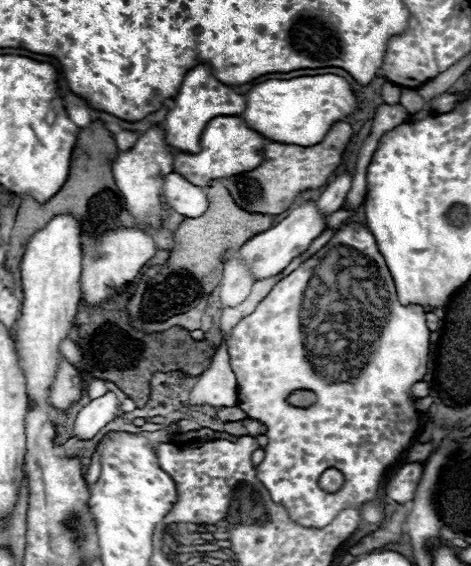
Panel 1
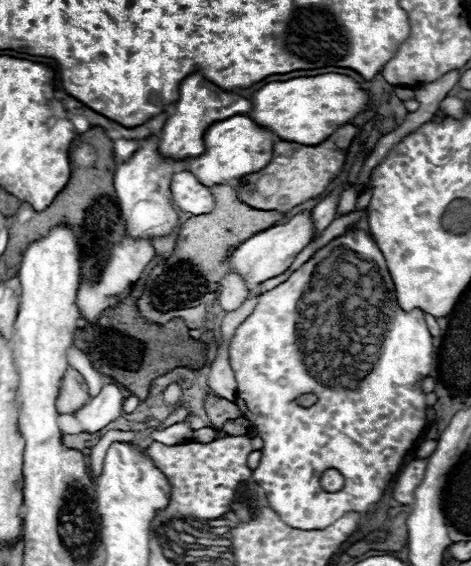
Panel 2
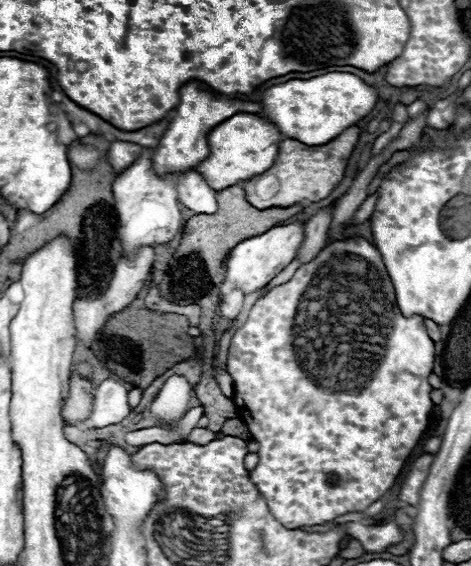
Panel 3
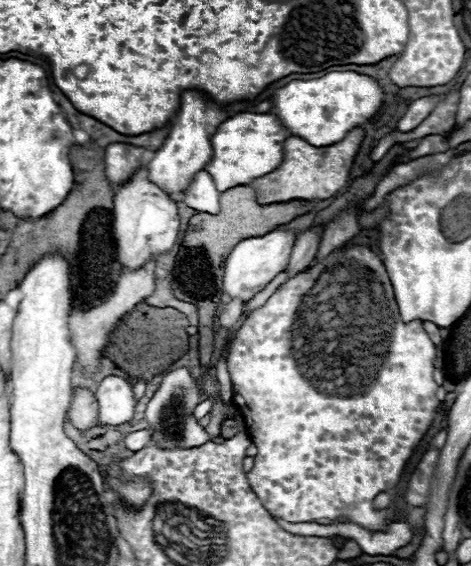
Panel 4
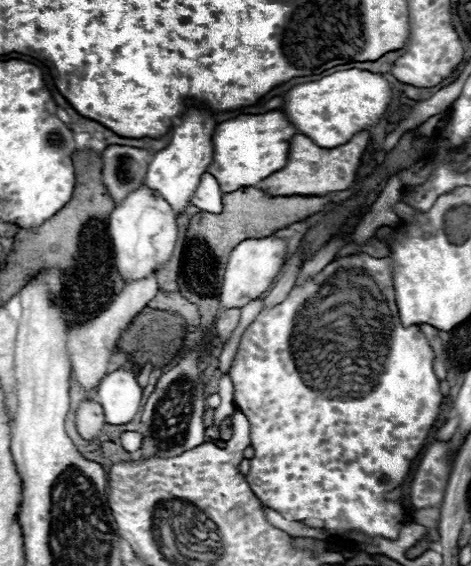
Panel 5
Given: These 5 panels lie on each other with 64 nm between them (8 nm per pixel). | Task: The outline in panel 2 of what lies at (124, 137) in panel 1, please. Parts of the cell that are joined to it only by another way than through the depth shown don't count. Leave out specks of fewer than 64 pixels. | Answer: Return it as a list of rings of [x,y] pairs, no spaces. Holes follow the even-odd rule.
[[[118,138],[118,140],[114,140],[114,154],[116,154],[118,160],[120,158],[128,158],[128,154],[132,154],[132,150],[136,150],[136,146],[140,146],[138,140]]]

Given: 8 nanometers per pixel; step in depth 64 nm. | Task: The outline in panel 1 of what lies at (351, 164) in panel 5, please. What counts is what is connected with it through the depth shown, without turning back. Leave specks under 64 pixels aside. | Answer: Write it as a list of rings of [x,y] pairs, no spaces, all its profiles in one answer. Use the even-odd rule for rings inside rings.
[[[336,122],[324,140],[314,146],[296,146],[296,144],[280,144],[280,142],[268,142],[264,146],[264,162],[250,170],[242,172],[230,178],[220,180],[232,200],[246,212],[260,212],[260,214],[282,214],[290,208],[296,194],[308,188],[320,188],[328,182],[330,174],[340,166],[342,152],[352,136],[352,126],[346,122]]]

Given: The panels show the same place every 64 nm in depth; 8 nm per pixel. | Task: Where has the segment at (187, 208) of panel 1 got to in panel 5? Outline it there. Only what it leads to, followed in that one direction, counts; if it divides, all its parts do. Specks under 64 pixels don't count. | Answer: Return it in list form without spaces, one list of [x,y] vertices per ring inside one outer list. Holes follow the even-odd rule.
[[[208,172],[202,174],[198,188],[196,188],[194,196],[190,198],[190,204],[200,208],[202,212],[212,212],[212,214],[222,212],[222,190],[212,174],[208,174]]]

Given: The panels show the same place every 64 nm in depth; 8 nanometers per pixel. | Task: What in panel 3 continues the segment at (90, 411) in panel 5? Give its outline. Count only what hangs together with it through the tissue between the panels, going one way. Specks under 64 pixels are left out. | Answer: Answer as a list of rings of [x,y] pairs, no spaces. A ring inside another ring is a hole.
[[[72,374],[68,398],[62,406],[62,416],[66,420],[84,422],[84,418],[88,418],[88,410],[92,410],[92,398],[94,398],[92,384],[86,382],[82,376]]]

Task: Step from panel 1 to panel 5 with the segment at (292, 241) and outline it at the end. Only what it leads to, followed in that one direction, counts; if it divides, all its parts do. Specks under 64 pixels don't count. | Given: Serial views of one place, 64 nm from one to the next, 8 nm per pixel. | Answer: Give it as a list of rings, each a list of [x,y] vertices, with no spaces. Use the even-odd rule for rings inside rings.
[[[266,236],[266,238],[248,238],[242,240],[228,258],[226,272],[224,272],[224,284],[222,284],[222,294],[220,294],[220,306],[246,306],[250,300],[262,296],[270,284],[274,282],[276,274],[280,272],[282,264],[286,258],[286,242],[276,236]]]

